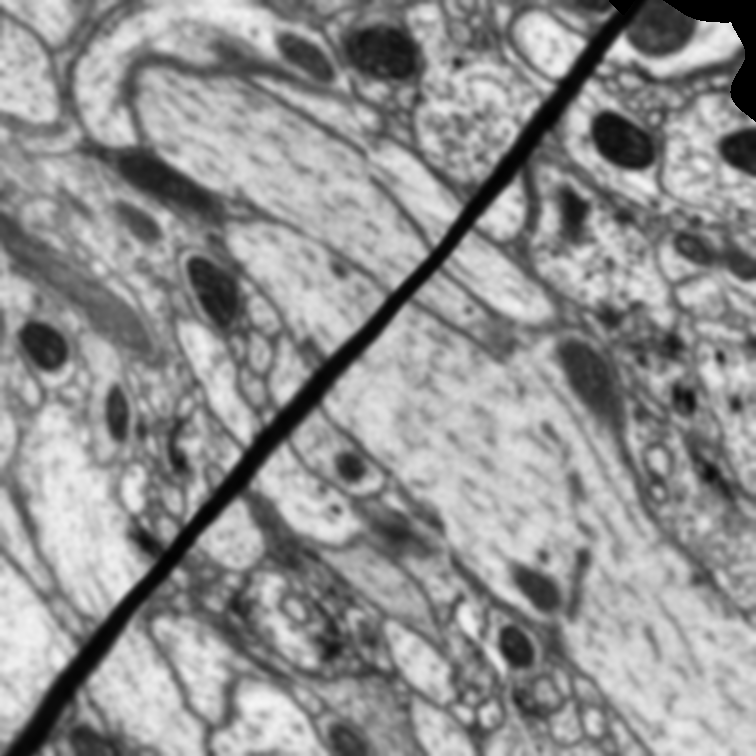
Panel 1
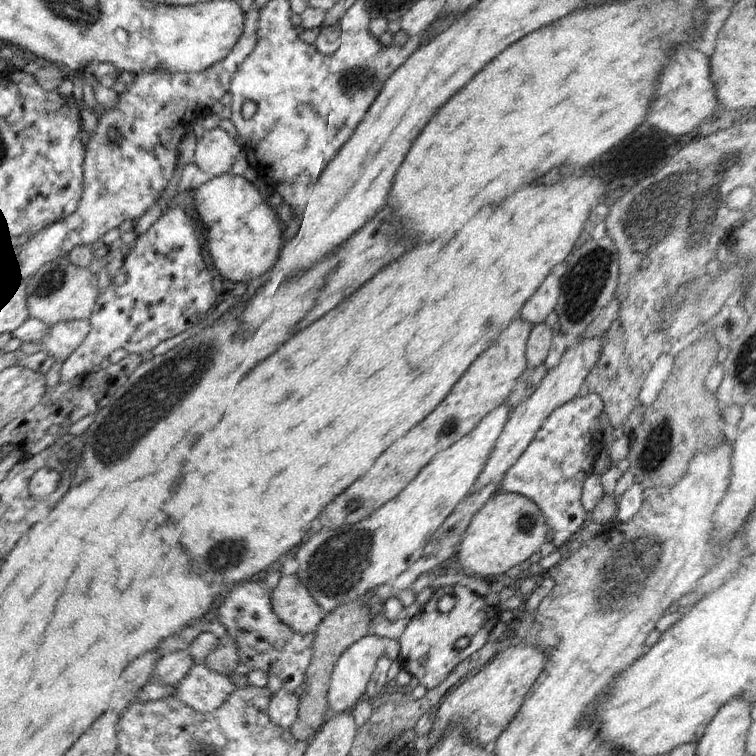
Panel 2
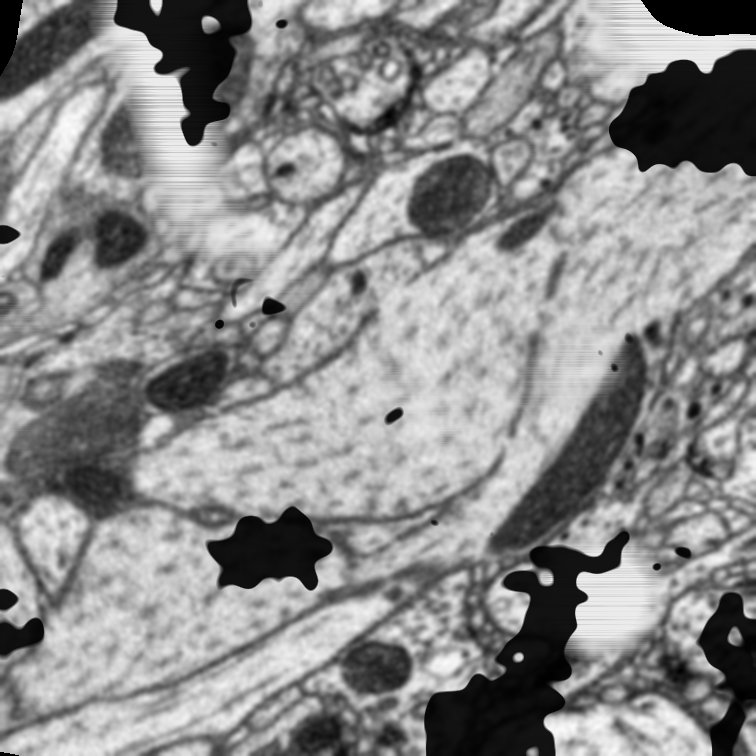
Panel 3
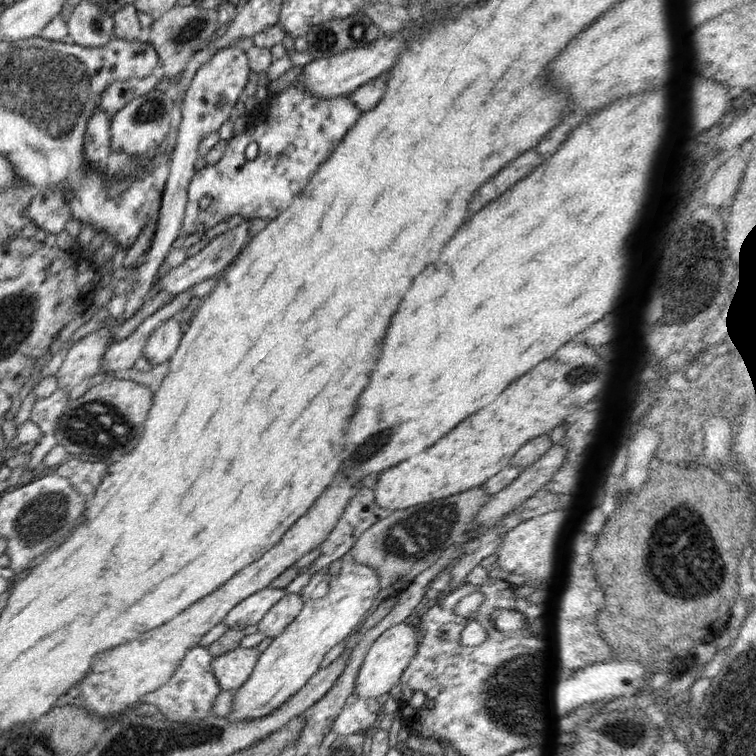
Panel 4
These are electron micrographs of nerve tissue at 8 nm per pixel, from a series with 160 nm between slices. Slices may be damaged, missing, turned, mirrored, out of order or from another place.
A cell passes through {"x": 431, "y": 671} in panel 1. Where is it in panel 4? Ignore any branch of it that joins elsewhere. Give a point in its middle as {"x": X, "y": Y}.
{"x": 383, "y": 665}

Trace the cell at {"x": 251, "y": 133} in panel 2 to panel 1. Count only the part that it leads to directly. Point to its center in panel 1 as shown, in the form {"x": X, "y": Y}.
{"x": 478, "y": 112}

